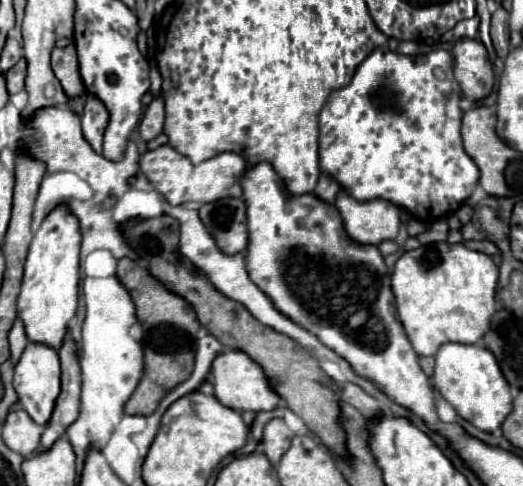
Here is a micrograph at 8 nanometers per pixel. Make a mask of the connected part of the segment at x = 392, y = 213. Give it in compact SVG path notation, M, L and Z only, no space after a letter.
M346 190L338 192L336 208L342 214L346 232L360 244L380 244L394 240L400 228L400 210L388 200L354 200Z

